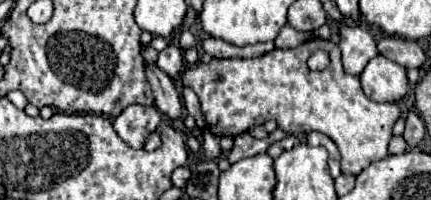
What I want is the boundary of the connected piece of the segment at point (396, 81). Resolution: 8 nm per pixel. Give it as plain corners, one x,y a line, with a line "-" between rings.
380,54
368,62
360,82
364,94
374,102
394,102
408,92
406,70

